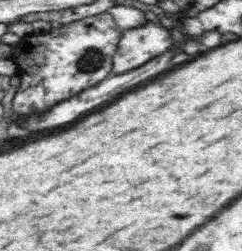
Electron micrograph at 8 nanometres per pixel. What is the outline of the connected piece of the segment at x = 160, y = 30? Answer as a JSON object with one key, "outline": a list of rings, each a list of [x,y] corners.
{"outline":[[[148,21],[143,26],[123,30],[117,51],[111,59],[109,75],[125,74],[142,67],[150,59],[162,56],[173,44],[175,42],[170,38],[170,28],[166,28],[166,25]]]}

